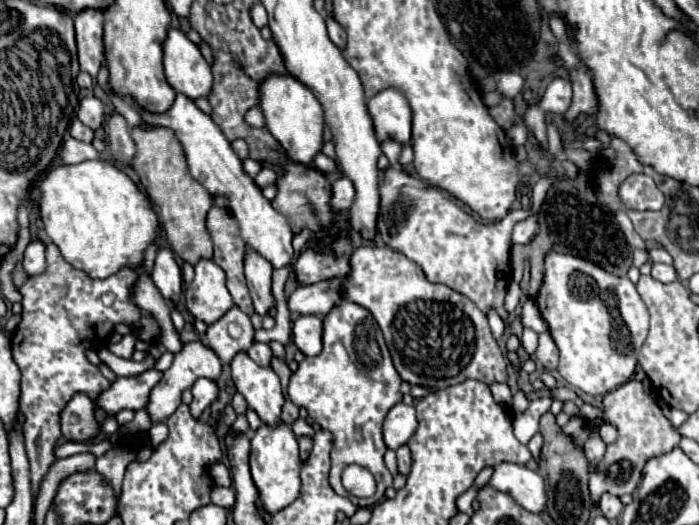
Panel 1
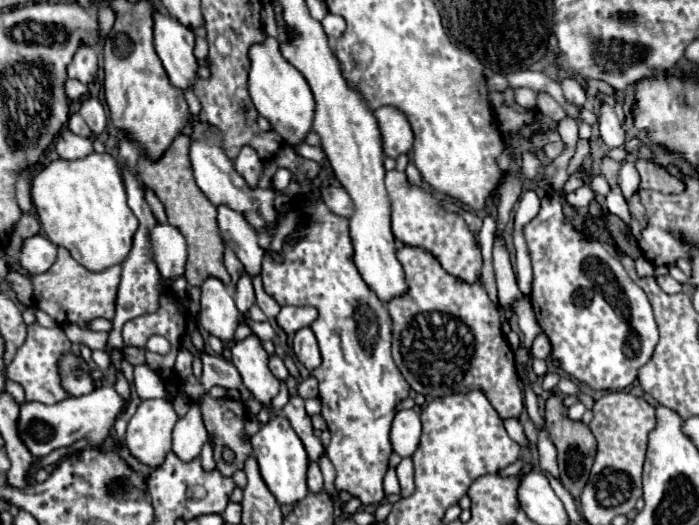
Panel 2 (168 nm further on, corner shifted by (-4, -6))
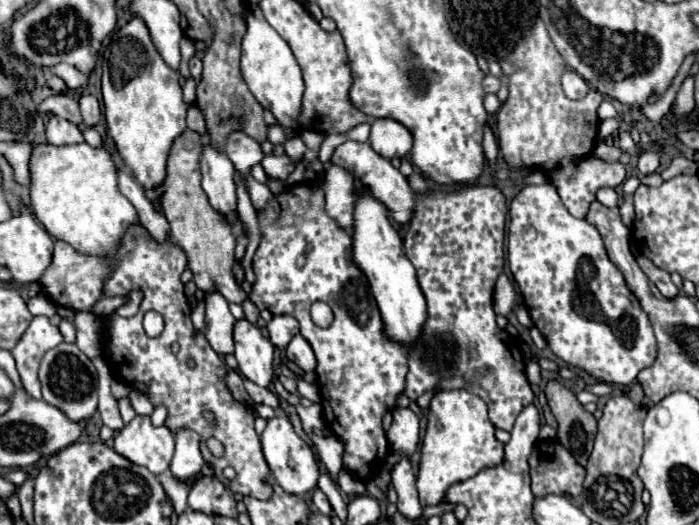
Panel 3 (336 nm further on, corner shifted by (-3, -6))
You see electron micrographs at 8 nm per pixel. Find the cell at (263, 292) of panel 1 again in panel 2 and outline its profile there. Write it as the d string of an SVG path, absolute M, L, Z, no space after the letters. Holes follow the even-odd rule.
M218 206L216 210L222 238L244 264L244 270L250 276L256 276L260 272L260 260L264 258L264 250L258 246L256 230L246 222L242 212L232 210L230 206Z

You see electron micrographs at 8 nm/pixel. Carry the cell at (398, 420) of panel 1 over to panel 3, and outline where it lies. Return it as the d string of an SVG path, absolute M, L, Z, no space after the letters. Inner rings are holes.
M409 408L393 410L393 424L387 430L387 440L391 450L413 456L419 444L419 416Z

